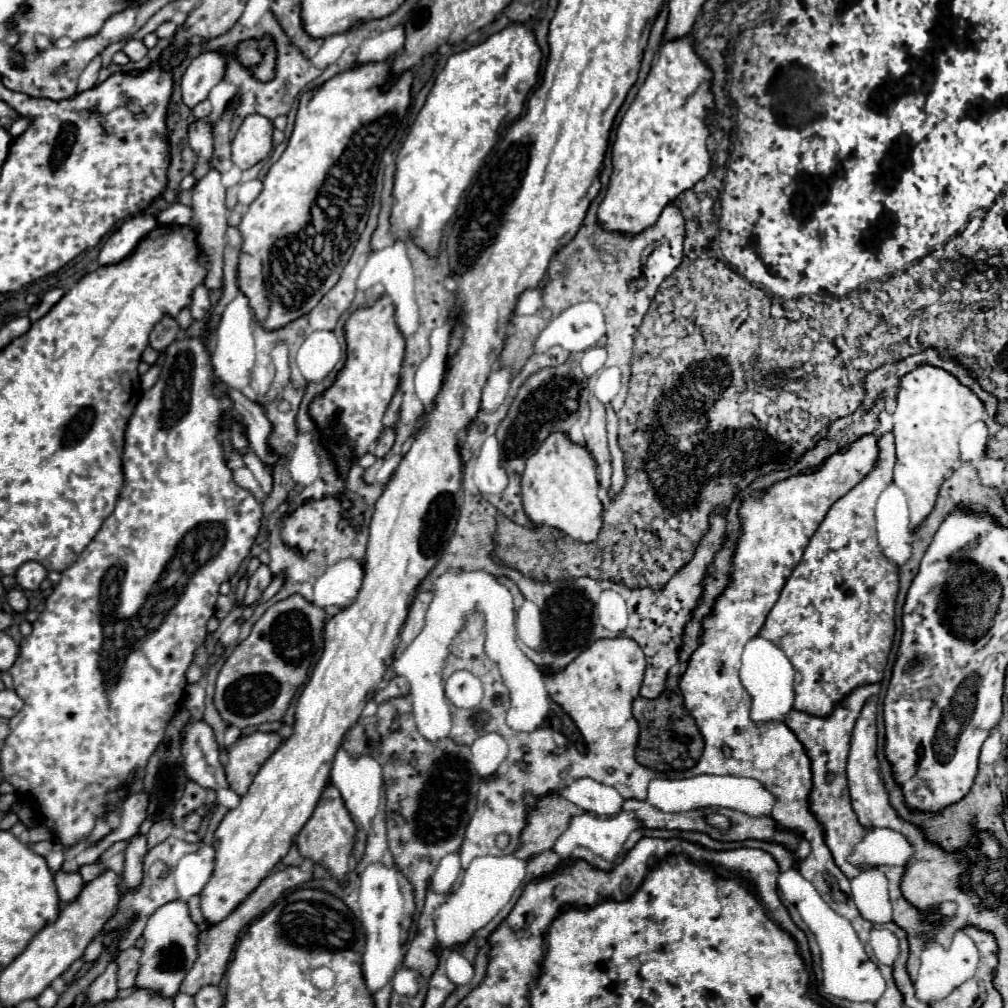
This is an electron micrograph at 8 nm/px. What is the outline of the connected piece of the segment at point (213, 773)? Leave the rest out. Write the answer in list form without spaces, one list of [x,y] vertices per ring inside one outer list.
[[[192,720],[186,726],[182,742],[184,770],[190,780],[208,790],[228,788],[224,768],[220,762],[220,750],[214,740],[214,732],[206,722]]]

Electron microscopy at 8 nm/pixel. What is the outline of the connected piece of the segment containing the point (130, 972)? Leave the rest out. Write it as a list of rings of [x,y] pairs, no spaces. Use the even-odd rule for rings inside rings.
[[[128,948],[124,952],[118,954],[118,988],[132,988],[134,986],[134,976],[138,972],[138,956],[142,956],[142,952],[138,948]]]

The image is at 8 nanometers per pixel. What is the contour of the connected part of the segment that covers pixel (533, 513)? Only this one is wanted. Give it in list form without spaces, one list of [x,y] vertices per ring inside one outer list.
[[[550,434],[546,438],[546,444],[542,444],[542,448],[534,456],[530,456],[530,460],[526,460],[526,470],[522,474],[522,506],[534,526],[556,528],[576,542],[594,542],[602,528],[604,508],[598,498],[598,478],[592,454],[586,448],[572,444],[566,434]]]

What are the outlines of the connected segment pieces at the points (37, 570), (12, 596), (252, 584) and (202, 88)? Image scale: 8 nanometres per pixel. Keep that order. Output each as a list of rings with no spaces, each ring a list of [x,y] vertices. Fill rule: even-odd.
[[[26,562],[18,572],[16,572],[16,582],[24,590],[38,590],[42,580],[48,576],[48,570],[38,564],[38,562]]]
[[[12,588],[12,590],[8,590],[8,592],[6,592],[6,602],[12,606],[14,612],[26,612],[28,606],[30,606],[26,592],[20,590],[20,588]]]
[[[260,564],[260,568],[250,576],[250,582],[248,582],[248,590],[246,590],[246,596],[244,596],[244,604],[252,604],[260,598],[260,594],[264,592],[264,588],[272,582],[272,572],[266,564]]]
[[[206,50],[190,62],[182,76],[182,98],[188,108],[206,100],[210,90],[226,74],[226,56],[222,52]]]

